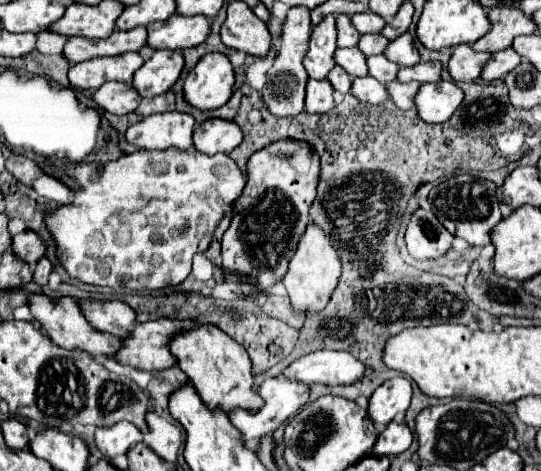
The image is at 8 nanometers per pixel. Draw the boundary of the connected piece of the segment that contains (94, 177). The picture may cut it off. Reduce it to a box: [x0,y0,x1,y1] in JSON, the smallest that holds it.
[43,149,245,291]

